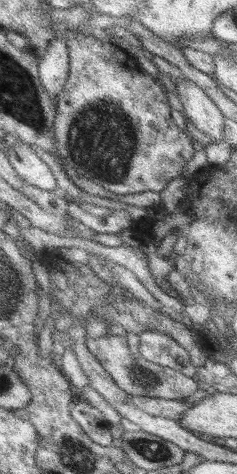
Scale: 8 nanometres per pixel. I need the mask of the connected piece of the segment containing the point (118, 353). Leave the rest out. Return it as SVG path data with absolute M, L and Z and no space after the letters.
M109 331L98 339L85 339L87 350L100 362L104 371L110 375L114 383L129 396L155 397L158 399L180 400L200 387L196 379L186 377L169 367L150 364L140 356L134 357L128 351L125 335L117 331Z

